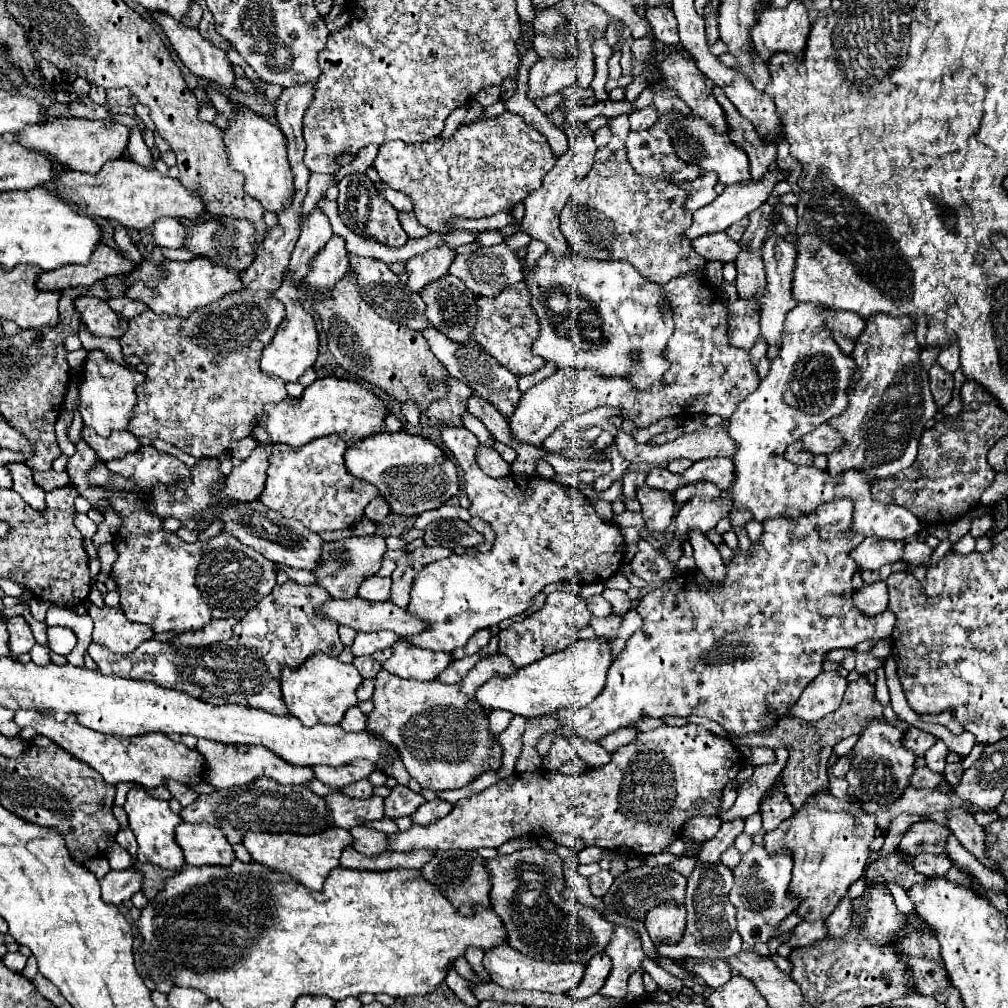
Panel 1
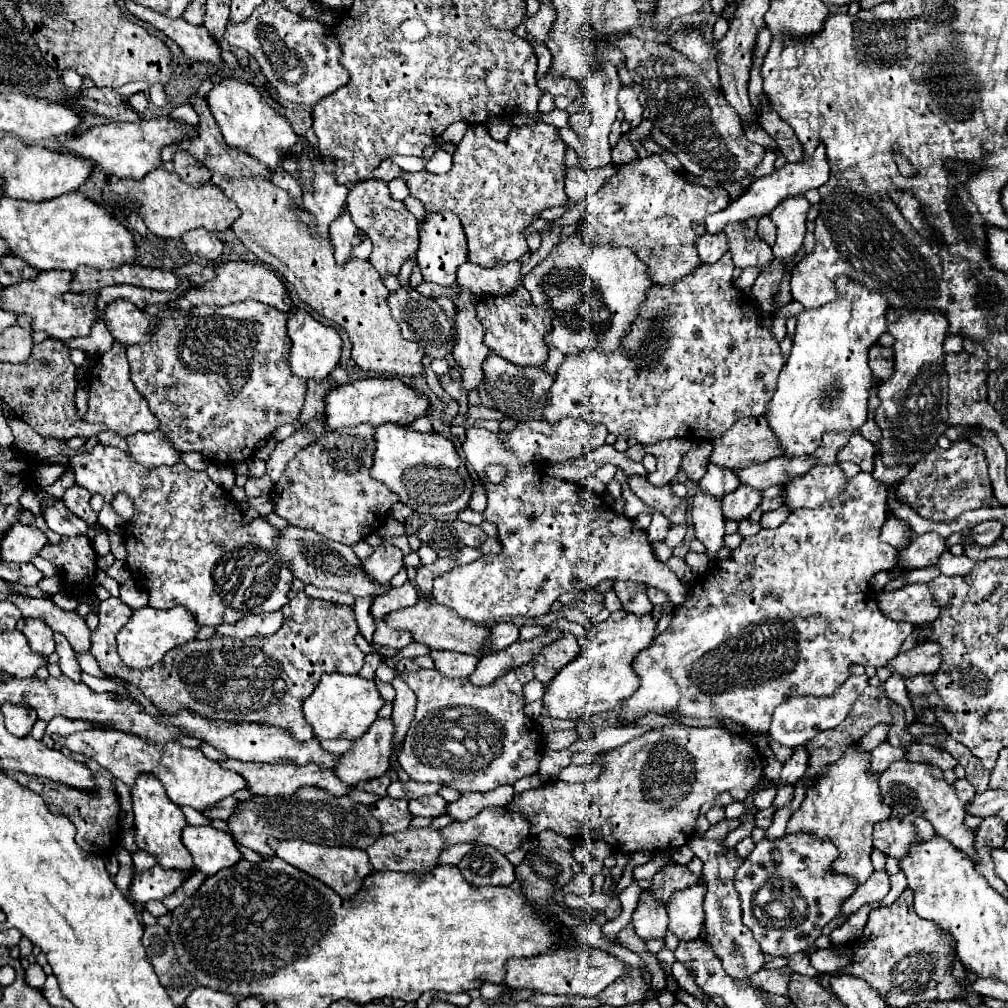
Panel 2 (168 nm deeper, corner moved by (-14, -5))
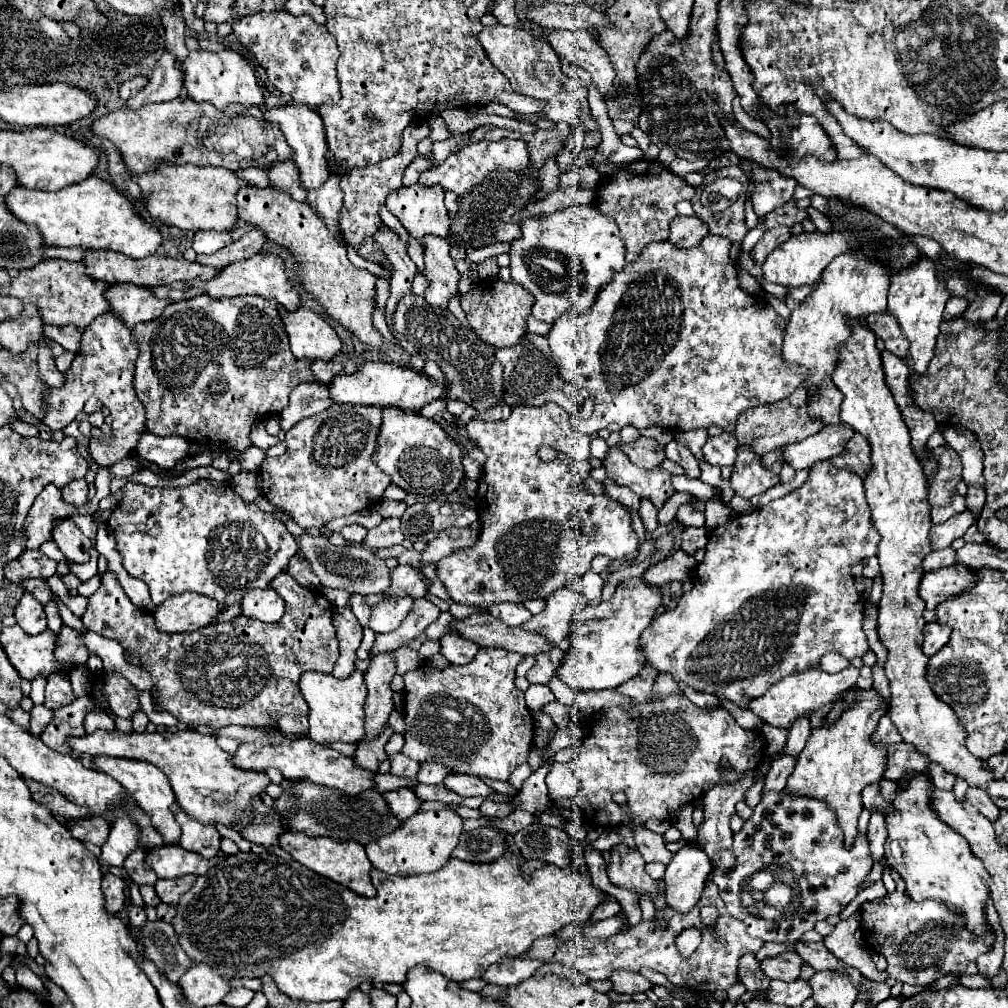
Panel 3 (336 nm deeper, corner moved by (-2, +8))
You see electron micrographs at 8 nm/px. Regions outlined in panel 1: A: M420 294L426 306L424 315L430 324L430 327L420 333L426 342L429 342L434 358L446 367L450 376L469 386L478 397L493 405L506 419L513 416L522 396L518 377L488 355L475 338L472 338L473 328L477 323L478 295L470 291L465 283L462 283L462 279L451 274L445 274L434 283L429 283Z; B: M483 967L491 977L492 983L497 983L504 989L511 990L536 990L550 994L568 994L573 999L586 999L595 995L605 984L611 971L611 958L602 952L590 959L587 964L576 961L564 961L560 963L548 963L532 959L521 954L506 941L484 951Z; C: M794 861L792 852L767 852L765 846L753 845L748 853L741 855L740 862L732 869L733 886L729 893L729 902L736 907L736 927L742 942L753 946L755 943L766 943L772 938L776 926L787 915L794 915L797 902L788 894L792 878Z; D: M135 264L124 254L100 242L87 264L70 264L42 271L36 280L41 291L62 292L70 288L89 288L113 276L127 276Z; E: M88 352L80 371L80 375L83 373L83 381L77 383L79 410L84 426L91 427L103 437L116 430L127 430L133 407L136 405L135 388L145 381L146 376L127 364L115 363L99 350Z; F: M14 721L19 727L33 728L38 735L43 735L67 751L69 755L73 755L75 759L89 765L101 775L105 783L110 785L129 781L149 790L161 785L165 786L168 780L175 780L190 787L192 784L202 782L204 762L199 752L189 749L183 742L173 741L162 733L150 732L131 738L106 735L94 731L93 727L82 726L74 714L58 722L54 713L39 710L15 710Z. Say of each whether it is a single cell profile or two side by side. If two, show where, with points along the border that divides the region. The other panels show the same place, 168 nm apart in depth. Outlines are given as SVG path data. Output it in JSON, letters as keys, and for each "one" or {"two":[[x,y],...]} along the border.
{"A":{"two":[[430,326],[456,342],[464,342],[471,339]]},"B":{"two":[[586,964],[582,977],[568,993]]},"C":"one","D":"one","E":"one","F":"one"}

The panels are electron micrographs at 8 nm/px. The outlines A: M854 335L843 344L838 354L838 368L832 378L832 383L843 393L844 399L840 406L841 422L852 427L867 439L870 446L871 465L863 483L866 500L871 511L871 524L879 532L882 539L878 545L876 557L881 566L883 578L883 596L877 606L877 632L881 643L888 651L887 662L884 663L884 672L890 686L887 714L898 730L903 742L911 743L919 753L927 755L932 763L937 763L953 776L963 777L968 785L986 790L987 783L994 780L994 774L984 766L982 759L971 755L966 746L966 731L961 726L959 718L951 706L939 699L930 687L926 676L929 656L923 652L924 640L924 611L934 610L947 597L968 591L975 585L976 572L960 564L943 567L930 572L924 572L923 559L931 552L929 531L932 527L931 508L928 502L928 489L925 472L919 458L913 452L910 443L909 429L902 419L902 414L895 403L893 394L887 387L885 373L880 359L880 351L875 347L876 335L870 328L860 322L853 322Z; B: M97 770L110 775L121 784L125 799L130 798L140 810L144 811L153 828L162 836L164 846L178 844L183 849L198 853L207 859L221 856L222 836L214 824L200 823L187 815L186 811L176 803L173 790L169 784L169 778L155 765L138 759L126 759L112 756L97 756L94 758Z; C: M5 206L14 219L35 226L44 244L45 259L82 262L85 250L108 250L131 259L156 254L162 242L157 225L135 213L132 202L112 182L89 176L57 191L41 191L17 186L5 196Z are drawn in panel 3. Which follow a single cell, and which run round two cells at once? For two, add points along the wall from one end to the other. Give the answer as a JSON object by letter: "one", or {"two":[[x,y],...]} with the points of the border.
{"A":{"two":[[924,572],[920,577],[917,590],[926,609]]},"B":{"two":[[175,802],[170,806],[170,810],[179,826],[178,843]]},"C":{"two":[[45,247],[47,245],[80,246],[85,249]]}}

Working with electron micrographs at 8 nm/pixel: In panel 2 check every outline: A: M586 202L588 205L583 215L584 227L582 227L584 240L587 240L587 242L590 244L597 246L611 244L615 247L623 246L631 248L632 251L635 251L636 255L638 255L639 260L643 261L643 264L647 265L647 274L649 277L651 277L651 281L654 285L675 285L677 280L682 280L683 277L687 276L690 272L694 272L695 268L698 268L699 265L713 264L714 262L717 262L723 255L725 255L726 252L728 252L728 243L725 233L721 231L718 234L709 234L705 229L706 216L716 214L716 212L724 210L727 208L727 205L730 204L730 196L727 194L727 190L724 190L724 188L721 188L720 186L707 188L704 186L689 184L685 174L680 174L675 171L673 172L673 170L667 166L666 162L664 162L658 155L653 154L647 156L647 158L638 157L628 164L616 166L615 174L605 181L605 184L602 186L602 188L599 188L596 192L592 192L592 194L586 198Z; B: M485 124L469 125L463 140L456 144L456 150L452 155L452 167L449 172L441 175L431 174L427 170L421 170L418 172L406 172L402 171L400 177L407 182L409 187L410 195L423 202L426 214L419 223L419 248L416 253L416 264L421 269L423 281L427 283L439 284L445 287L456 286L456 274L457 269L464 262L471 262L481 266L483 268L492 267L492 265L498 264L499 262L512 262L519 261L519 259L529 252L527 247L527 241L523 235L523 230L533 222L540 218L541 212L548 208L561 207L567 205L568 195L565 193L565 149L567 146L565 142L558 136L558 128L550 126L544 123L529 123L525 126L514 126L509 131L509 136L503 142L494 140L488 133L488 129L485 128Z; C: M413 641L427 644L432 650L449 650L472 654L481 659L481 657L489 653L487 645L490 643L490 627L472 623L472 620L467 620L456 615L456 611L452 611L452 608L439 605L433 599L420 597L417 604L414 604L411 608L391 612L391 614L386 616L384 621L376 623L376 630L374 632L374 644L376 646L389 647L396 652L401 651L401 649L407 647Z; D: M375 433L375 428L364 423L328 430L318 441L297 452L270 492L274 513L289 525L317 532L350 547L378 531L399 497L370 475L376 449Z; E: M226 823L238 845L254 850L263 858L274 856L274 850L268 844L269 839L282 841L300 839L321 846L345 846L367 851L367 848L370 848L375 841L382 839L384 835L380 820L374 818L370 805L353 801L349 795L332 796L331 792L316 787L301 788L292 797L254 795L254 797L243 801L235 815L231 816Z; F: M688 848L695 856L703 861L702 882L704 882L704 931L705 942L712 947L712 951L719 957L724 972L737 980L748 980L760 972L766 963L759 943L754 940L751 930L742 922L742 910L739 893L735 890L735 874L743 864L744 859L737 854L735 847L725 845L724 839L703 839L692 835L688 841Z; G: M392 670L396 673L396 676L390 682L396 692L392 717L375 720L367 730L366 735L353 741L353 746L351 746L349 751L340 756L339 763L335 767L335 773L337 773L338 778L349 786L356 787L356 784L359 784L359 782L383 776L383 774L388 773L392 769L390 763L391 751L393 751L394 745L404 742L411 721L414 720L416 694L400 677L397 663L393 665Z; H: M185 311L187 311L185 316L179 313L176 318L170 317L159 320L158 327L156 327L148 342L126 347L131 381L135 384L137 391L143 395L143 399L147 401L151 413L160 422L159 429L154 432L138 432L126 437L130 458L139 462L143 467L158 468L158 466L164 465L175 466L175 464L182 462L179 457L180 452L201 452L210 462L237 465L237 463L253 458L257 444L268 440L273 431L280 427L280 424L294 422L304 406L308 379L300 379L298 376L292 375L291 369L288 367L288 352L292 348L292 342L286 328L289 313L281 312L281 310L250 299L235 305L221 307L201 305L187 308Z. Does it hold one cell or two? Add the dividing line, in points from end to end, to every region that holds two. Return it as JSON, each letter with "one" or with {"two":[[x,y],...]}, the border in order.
{"A":{"two":[[706,233],[703,233],[694,241],[696,254],[702,263]]},"B":{"two":[[426,211],[450,210],[454,213],[466,237],[468,261]]},"C":{"two":[[384,621],[392,627],[405,629],[413,640]]},"D":"one","E":"one","F":"one","G":{"two":[[392,717],[394,731],[394,744]]},"H":{"two":[[159,428],[168,440],[179,452]]}}

